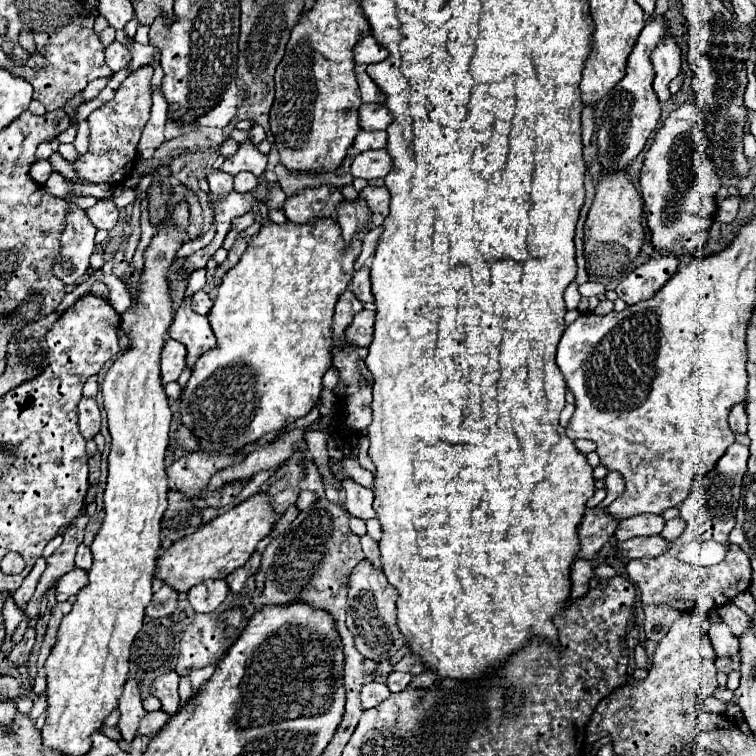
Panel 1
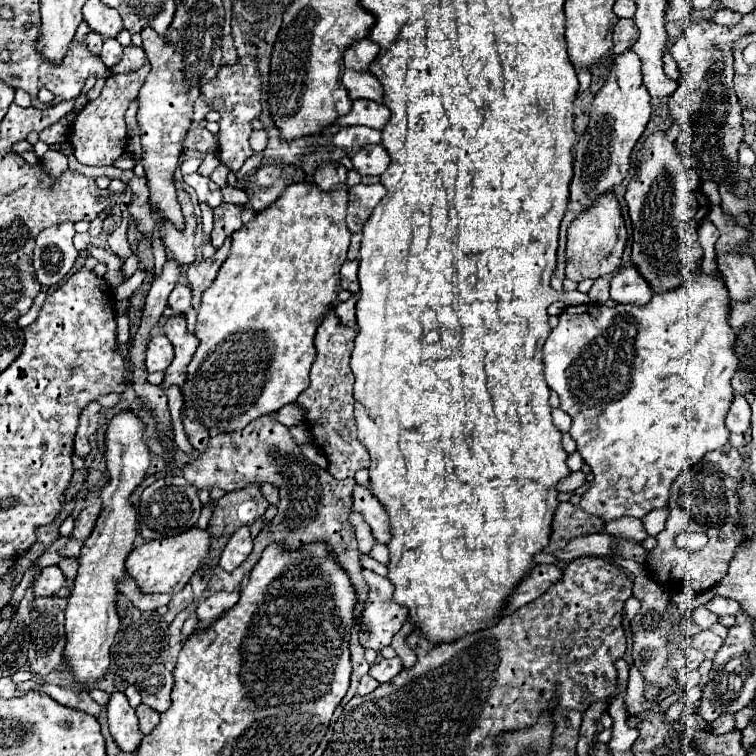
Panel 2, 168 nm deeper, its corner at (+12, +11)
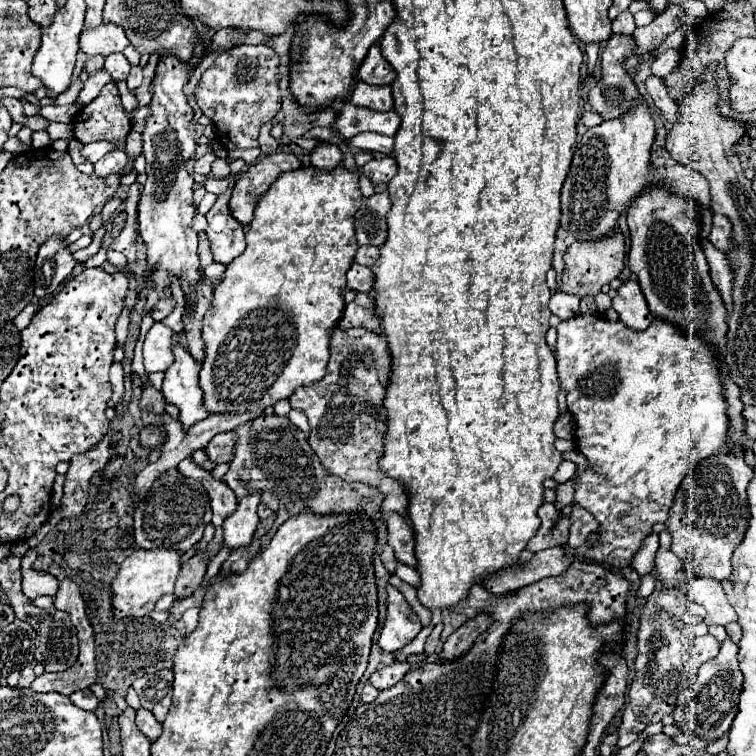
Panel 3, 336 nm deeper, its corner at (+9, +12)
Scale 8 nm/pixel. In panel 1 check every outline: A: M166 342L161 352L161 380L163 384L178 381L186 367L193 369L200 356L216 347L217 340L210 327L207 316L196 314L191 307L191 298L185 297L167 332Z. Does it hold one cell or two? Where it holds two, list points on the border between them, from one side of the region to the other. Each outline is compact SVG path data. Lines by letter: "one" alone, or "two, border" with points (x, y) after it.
A: two, border (168, 338), (175, 339), (185, 348), (187, 366)

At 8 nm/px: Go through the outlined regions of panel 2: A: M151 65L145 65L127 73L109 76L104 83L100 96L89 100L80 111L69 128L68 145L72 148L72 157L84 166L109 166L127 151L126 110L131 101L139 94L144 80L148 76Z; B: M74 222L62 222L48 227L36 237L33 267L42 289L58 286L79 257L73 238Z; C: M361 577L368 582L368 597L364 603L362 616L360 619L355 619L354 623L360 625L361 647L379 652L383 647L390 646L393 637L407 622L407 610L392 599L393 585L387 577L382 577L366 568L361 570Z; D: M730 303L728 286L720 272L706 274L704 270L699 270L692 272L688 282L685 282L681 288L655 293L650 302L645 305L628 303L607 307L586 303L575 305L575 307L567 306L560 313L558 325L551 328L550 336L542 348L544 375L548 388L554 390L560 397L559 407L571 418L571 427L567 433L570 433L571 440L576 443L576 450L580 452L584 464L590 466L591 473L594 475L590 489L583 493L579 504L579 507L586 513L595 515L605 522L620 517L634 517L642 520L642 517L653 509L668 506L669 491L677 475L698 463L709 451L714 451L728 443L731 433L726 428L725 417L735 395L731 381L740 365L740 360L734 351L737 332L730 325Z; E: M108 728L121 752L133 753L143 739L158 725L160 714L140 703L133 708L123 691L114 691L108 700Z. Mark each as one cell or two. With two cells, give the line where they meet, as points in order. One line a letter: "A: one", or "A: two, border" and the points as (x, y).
A: one
B: one
C: one
D: one
E: two, border (135, 708), (138, 728), (143, 734)

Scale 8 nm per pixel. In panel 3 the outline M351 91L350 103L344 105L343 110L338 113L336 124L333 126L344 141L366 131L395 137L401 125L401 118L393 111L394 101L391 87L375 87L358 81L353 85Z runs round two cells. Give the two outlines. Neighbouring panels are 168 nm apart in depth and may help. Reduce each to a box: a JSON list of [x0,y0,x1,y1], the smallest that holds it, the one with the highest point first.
[[351,81,394,112],[333,103,401,141]]

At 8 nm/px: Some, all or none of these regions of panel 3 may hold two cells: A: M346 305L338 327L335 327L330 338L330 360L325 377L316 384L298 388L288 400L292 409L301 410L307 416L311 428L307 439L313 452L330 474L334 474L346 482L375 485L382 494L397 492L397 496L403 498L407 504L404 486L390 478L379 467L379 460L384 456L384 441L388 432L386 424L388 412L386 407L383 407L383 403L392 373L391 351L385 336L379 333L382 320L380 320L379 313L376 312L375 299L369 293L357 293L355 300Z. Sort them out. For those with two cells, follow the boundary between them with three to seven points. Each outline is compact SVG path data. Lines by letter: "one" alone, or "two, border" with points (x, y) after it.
A: two, border (337, 327), (344, 330), (360, 326), (373, 332), (378, 332)

